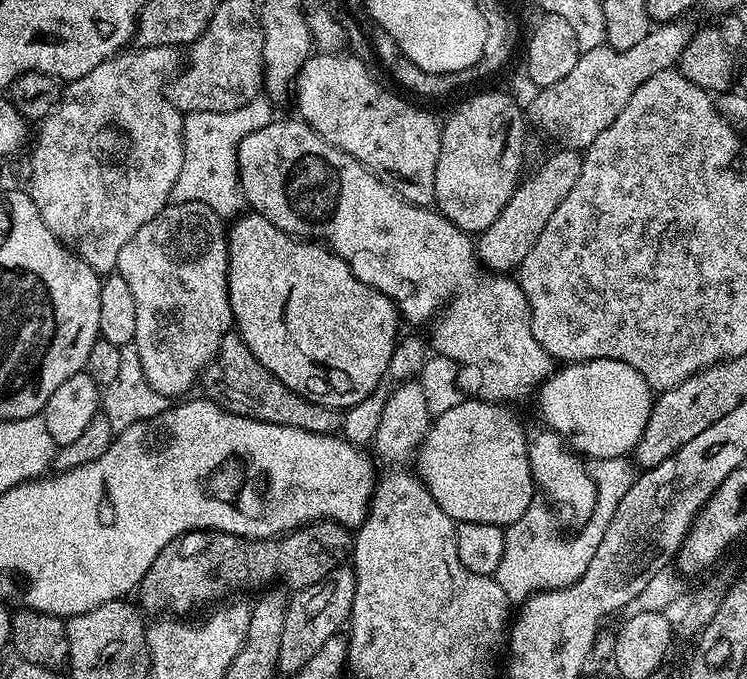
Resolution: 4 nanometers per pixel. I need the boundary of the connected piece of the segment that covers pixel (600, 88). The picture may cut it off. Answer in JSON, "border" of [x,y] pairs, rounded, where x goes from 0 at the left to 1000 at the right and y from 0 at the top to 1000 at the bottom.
{"border":[[[894,29],[874,40],[858,62],[841,74],[827,77],[807,65],[778,78],[772,96],[751,121],[716,137],[719,141],[707,161],[708,175],[720,181],[722,189],[748,216],[783,222],[827,174],[854,127],[859,127],[866,115],[898,105],[909,93],[926,44],[908,31]]]}

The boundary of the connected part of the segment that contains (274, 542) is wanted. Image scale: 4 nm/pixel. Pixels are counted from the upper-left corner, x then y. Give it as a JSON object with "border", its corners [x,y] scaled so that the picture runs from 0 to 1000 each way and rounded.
{"border":[[[434,766],[410,772],[373,792],[353,795],[353,804],[351,795],[335,795],[335,804],[327,809],[312,795],[313,791],[301,784],[277,781],[233,792],[233,798],[206,822],[201,839],[195,839],[185,867],[186,894],[194,903],[249,904],[257,890],[286,882],[295,860],[300,866],[321,866],[328,860],[332,866],[353,869],[365,857],[382,854],[375,857],[391,869],[420,863],[420,857],[431,857],[442,839],[456,835],[467,823],[474,789],[461,773]]]}

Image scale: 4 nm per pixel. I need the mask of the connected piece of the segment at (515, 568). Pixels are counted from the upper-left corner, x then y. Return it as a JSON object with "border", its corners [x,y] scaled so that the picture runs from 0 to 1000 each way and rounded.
{"border":[[[723,733],[712,735],[704,757],[699,757],[693,769],[675,778],[677,810],[672,810],[672,828],[667,831],[667,839],[661,844],[667,863],[672,863],[672,875],[677,875],[681,887],[700,887],[718,872],[735,872],[739,866],[756,866],[767,862],[790,834],[790,826],[795,822],[795,814],[801,810],[807,788],[811,786],[811,775],[817,775],[817,757],[822,754],[809,754],[809,766],[788,761],[787,766],[780,767],[778,778],[782,779],[767,795],[754,795],[748,781],[739,773],[738,751],[723,738]]]}

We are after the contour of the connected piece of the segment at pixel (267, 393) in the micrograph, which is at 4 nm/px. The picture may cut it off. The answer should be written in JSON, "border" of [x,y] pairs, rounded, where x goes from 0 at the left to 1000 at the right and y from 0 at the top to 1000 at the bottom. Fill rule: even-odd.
{"border":[[[307,486],[297,498],[289,526],[272,545],[270,566],[272,560],[272,582],[304,607],[340,616],[345,622],[394,627],[394,633],[410,633],[432,642],[443,642],[456,635],[456,602],[422,595],[411,583],[372,563],[372,557],[367,557],[367,551],[361,551],[361,545],[356,545],[356,539],[351,539],[351,533],[345,533],[340,521],[335,521],[329,504],[315,487]]]}

